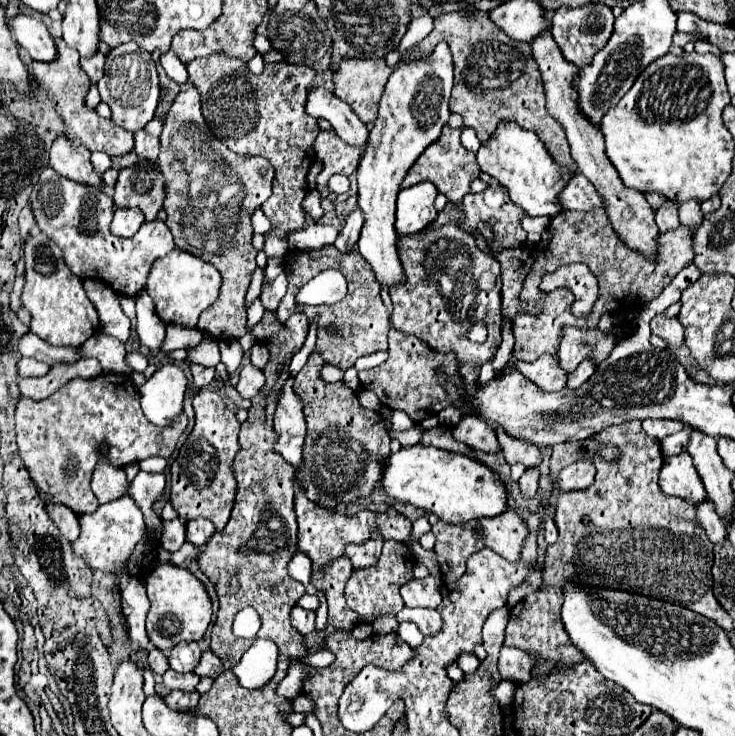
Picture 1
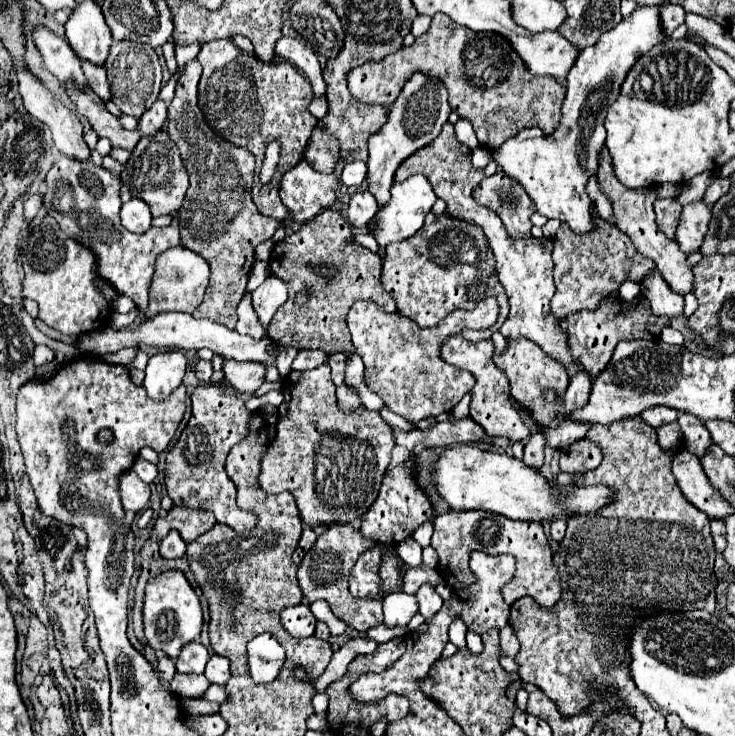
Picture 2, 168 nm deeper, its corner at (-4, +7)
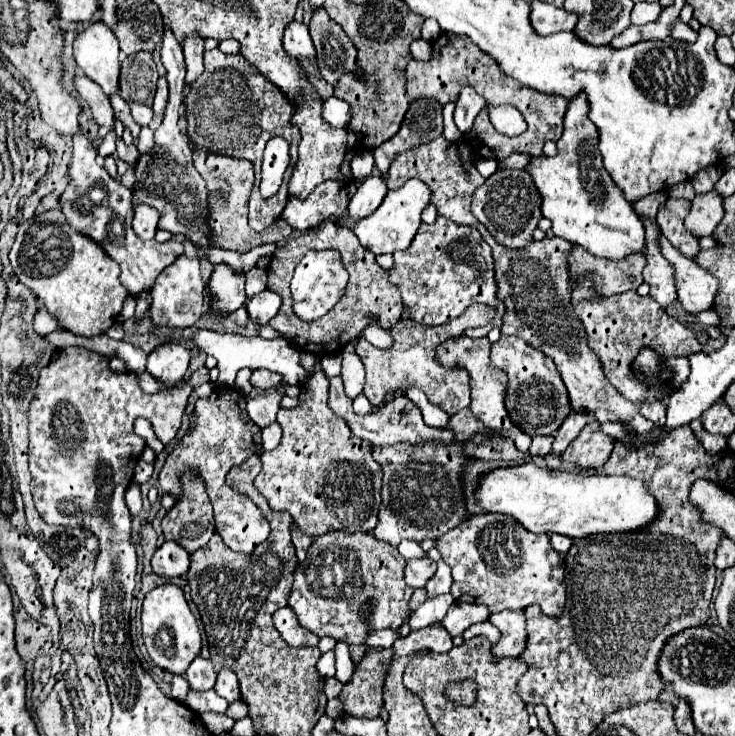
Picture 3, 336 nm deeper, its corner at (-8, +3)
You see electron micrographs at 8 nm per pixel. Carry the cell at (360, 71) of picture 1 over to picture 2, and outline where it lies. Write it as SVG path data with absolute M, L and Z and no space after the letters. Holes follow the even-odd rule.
M436 13L432 17L432 27L410 47L402 47L396 55L388 55L388 59L380 63L364 63L352 69L348 73L348 89L360 103L386 107L398 97L404 81L414 71L444 81L450 93L452 111L474 125L478 141L486 147L500 147L508 137L526 127L540 127L546 135L552 135L560 125L566 87L558 79L532 75L502 35L472 31L454 23L444 13Z

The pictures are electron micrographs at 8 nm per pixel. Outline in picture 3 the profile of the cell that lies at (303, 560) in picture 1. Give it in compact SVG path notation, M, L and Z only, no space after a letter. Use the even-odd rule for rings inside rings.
M292 523L292 527L290 527L290 535L292 535L292 543L294 543L294 549L296 549L298 561L304 561L304 559L306 559L306 551L308 551L308 547L312 545L314 537L304 535L304 533L296 527L296 523Z

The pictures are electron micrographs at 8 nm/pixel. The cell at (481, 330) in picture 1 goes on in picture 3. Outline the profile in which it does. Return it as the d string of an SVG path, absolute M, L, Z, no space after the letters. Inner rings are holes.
M472 305L466 309L464 315L438 325L438 327L424 327L414 323L412 319L402 319L396 327L390 329L394 337L394 345L388 351L372 347L366 339L360 339L356 343L356 353L360 355L364 369L366 369L366 385L364 385L364 395L374 407L380 407L384 401L386 391L402 389L402 387L420 387L428 401L436 407L440 407L444 413L454 415L460 409L470 405L470 377L462 367L448 369L442 363L436 361L436 349L444 341L452 337L462 337L468 327L484 327L490 319L494 317L494 309L486 305Z

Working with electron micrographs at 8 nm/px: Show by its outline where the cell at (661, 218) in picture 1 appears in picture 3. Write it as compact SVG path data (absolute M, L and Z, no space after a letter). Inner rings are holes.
M668 199L660 205L656 221L662 229L662 235L670 239L670 243L686 257L696 257L700 251L700 243L694 235L688 235L684 227L684 217L690 211L690 201L686 199Z

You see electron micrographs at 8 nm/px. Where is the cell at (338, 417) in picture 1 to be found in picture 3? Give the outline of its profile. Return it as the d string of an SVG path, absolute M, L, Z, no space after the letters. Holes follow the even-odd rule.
M318 369L318 371L314 373L314 377L312 377L308 383L302 385L300 401L302 401L302 403L300 403L298 407L294 407L294 409L280 409L280 411L278 411L278 423L280 423L280 427L282 427L282 441L280 441L280 445L278 445L276 449L272 449L272 451L262 451L262 453L260 453L262 469L260 469L258 477L254 479L256 489L266 497L268 505L272 507L272 511L288 511L288 513L292 515L292 519L296 521L296 525L298 525L306 535L318 537L318 535L324 535L324 533L328 533L328 531L348 531L348 533L356 533L356 531L368 533L368 531L372 531L372 529L376 527L376 523L378 523L380 485L382 485L382 467L372 459L372 445L364 443L364 439L356 439L356 437L352 435L352 431L348 429L348 425L346 425L340 417L336 417L336 415L330 411L330 407L326 405L326 401L328 401L328 377L324 375L322 369Z

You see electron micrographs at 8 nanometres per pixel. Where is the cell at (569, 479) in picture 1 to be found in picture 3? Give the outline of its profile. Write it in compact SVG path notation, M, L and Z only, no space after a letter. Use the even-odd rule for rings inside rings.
M590 421L570 443L568 451L562 453L562 459L584 469L598 469L608 461L612 447L614 439L600 431L600 423Z

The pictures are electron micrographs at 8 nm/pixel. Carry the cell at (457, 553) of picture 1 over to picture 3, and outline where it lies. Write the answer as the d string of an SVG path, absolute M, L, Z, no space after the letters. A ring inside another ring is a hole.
M484 513L472 515L452 531L444 533L436 541L442 559L452 567L452 595L456 601L480 603L490 609L490 613L504 609L524 609L532 603L540 605L542 613L548 617L560 617L566 603L566 583L564 583L564 559L550 545L548 535L534 535L520 527L516 519L500 513Z

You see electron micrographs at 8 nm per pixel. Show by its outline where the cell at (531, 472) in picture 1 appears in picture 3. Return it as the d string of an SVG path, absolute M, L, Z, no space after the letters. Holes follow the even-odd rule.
M548 435L548 437L532 437L532 445L528 449L530 455L548 455L550 453L550 447L552 447L552 441L554 437Z

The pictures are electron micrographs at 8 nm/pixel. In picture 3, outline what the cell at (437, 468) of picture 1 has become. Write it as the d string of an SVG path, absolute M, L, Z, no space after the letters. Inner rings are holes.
M534 463L496 469L480 479L476 499L490 513L504 513L520 521L532 533L566 535L582 539L590 535L634 533L646 529L658 515L656 499L640 479L620 475L586 475L540 469Z

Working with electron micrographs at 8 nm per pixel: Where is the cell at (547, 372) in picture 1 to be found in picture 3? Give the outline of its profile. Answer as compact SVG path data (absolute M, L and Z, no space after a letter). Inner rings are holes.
M502 335L492 345L492 365L508 375L504 405L512 423L530 437L556 433L564 419L570 415L570 399L554 361L532 349L524 339Z

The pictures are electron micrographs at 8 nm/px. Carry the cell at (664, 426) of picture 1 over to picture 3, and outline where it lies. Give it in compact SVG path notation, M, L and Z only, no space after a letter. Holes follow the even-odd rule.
M650 399L650 401L644 401L642 407L640 407L640 413L650 419L652 423L658 423L662 425L666 421L666 401L660 401L660 399Z

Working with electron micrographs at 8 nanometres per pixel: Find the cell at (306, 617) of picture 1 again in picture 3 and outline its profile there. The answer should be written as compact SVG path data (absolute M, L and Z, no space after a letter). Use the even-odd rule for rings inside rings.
M288 607L276 611L276 615L272 615L272 623L276 631L280 633L280 637L290 647L316 647L318 645L318 637L312 635L312 631L300 627L296 613L292 613Z

